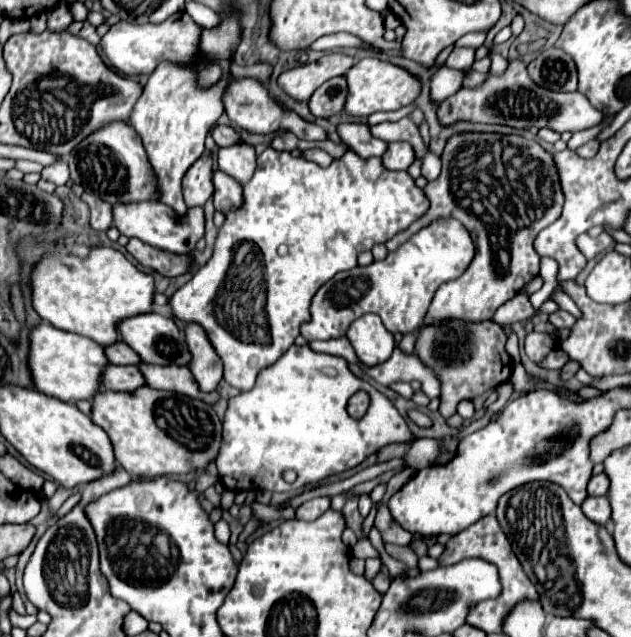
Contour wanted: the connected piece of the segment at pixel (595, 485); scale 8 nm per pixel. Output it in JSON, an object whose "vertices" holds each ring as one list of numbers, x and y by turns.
{"vertices":[[604,473,592,475,588,483,588,495,606,495,608,491,608,477]]}

